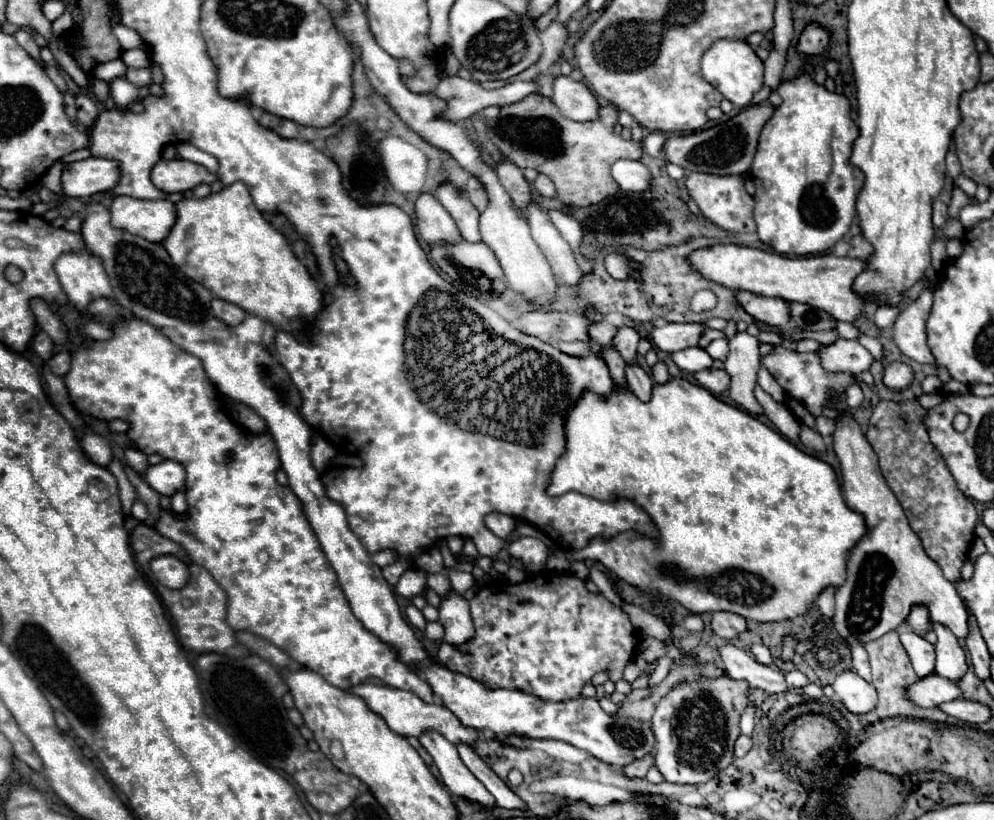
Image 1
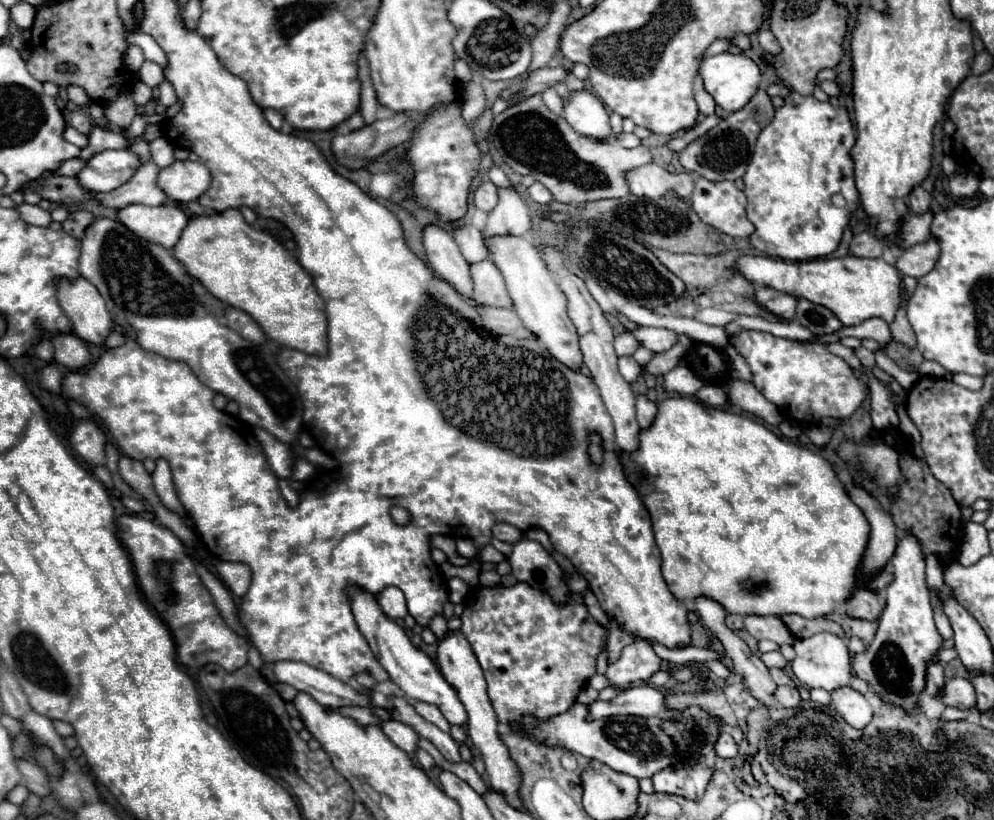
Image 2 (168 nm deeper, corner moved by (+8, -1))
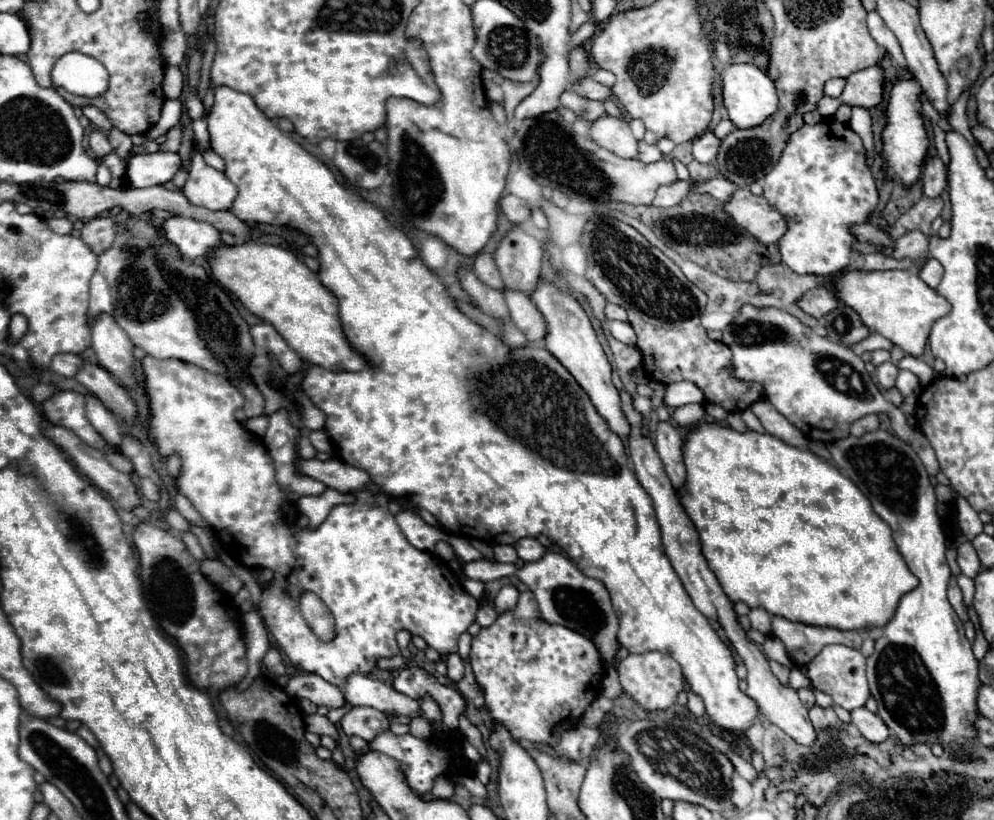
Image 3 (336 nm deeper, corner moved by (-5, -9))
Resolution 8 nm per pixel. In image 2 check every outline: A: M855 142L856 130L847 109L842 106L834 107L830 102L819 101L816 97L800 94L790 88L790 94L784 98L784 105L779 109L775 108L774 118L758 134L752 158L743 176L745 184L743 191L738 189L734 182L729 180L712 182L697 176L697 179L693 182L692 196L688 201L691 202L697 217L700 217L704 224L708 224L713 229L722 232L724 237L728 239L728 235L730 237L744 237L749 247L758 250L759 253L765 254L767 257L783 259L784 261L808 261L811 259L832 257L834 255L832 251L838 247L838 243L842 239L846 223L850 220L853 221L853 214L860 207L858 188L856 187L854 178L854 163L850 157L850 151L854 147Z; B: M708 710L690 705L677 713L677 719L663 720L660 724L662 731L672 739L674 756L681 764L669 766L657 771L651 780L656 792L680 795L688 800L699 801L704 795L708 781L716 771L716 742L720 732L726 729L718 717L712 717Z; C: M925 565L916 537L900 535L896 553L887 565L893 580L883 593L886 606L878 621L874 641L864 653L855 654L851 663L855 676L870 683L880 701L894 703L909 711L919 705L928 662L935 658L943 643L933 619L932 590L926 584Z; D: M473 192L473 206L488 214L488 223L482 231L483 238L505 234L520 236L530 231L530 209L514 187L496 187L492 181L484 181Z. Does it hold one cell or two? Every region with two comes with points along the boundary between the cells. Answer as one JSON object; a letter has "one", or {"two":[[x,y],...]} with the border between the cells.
{"A":{"two":[[743,191],[746,197],[745,212],[754,227],[747,240]]},"B":"one","C":"one","D":{"two":[[497,187],[495,190],[496,204],[486,213]]}}

